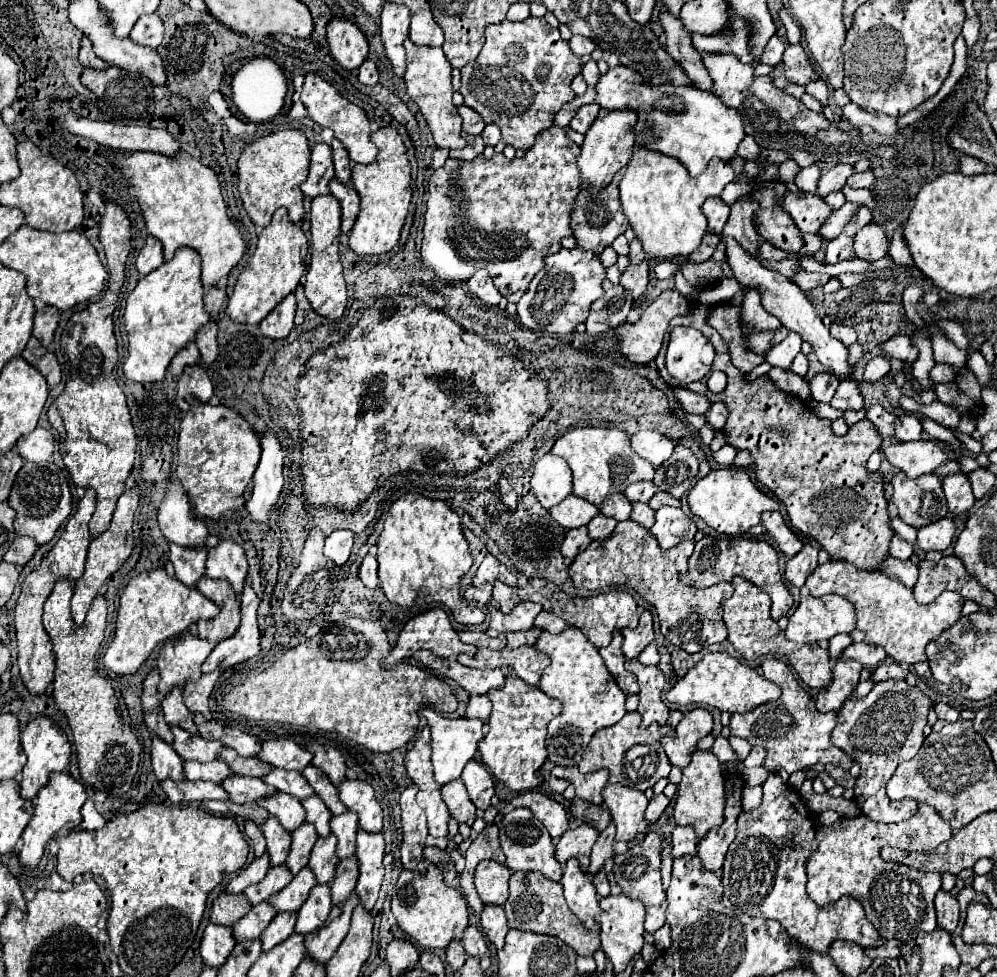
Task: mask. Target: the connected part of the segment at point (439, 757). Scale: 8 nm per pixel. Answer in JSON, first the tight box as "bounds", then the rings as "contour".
{"bounds":[422,709,484,785],"contour":[[[424,709],[422,715],[428,719],[428,725],[430,725],[430,731],[432,731],[434,779],[440,785],[446,785],[446,783],[458,779],[460,773],[462,773],[462,769],[464,769],[464,765],[476,755],[476,747],[478,747],[478,741],[482,739],[482,725],[484,723],[478,721],[478,719],[466,719],[466,717],[448,719],[448,717],[438,715],[432,709]]]}

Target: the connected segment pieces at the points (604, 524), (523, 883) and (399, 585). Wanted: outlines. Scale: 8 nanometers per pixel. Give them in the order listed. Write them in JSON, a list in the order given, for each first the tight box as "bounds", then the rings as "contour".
[{"bounds":[588,513,616,539],"contour":[[[598,513],[590,523],[588,523],[588,533],[590,533],[590,539],[606,539],[610,537],[610,533],[614,531],[616,527],[616,521],[612,517],[606,517],[602,513]]]},{"bounds":[504,871,600,957],"contour":[[[518,871],[510,877],[510,897],[504,905],[506,909],[506,919],[510,929],[520,929],[520,931],[534,931],[534,933],[546,933],[562,939],[570,947],[576,949],[578,955],[590,957],[600,949],[600,933],[586,929],[574,913],[570,913],[564,895],[562,895],[562,885],[550,881],[546,875],[538,871]]]},{"bounds":[376,493,484,625],"contour":[[[420,493],[402,495],[398,503],[396,501],[392,503],[392,509],[388,511],[388,517],[376,547],[378,547],[376,559],[378,559],[380,587],[392,603],[400,607],[414,607],[414,605],[438,601],[438,603],[444,603],[448,609],[452,609],[452,615],[462,625],[480,625],[484,621],[482,609],[460,595],[460,577],[472,567],[472,557],[470,557],[468,541],[462,533],[460,517],[444,501],[428,499],[428,497],[422,497]]]}]

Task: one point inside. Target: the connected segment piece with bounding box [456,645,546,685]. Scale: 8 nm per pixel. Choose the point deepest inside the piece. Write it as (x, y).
(527, 662)

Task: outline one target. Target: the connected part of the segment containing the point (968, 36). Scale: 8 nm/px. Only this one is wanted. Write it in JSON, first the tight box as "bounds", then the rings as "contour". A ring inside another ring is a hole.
{"bounds":[962,15,980,47],"contour":[[[968,15],[966,17],[964,27],[962,27],[962,37],[964,37],[968,47],[974,47],[974,43],[980,37],[980,19],[978,19],[978,15]]]}

